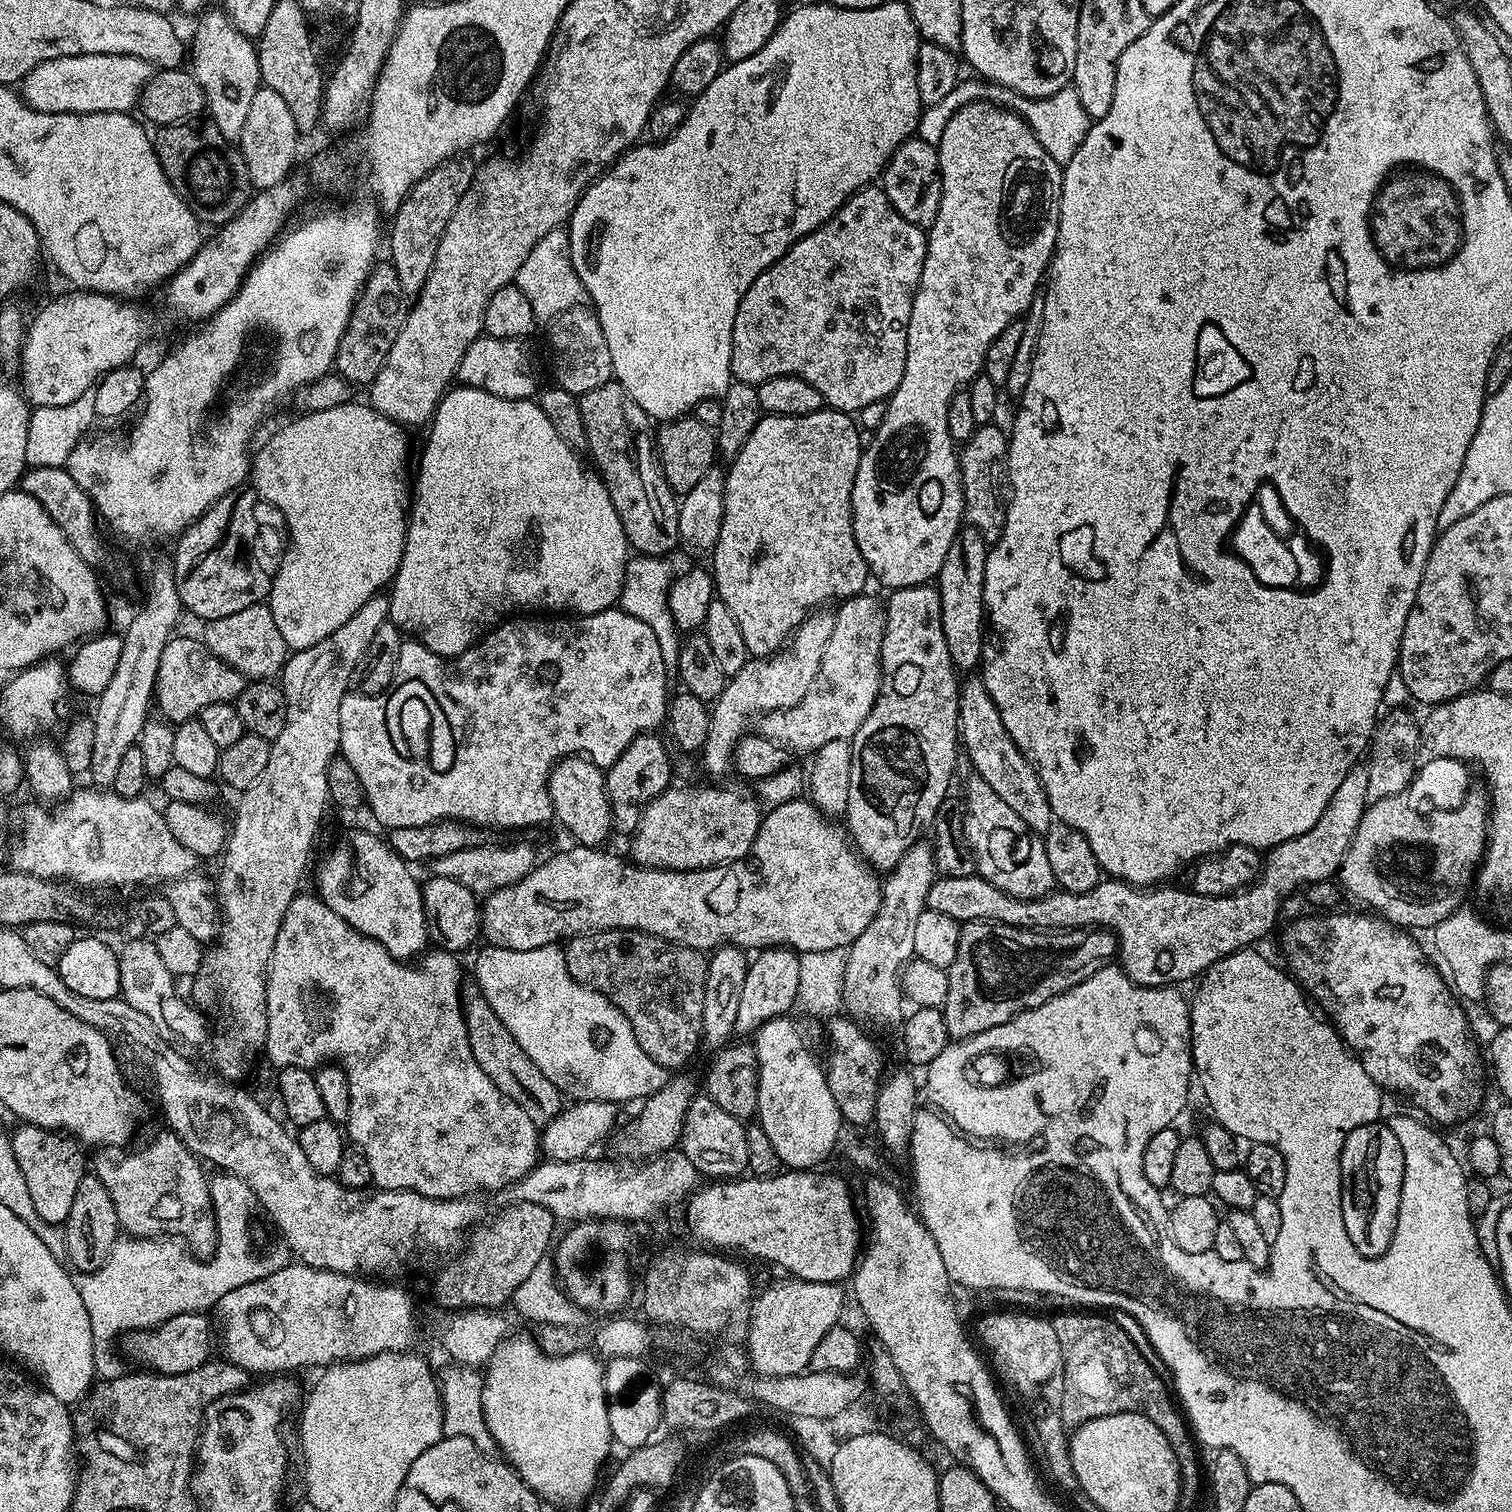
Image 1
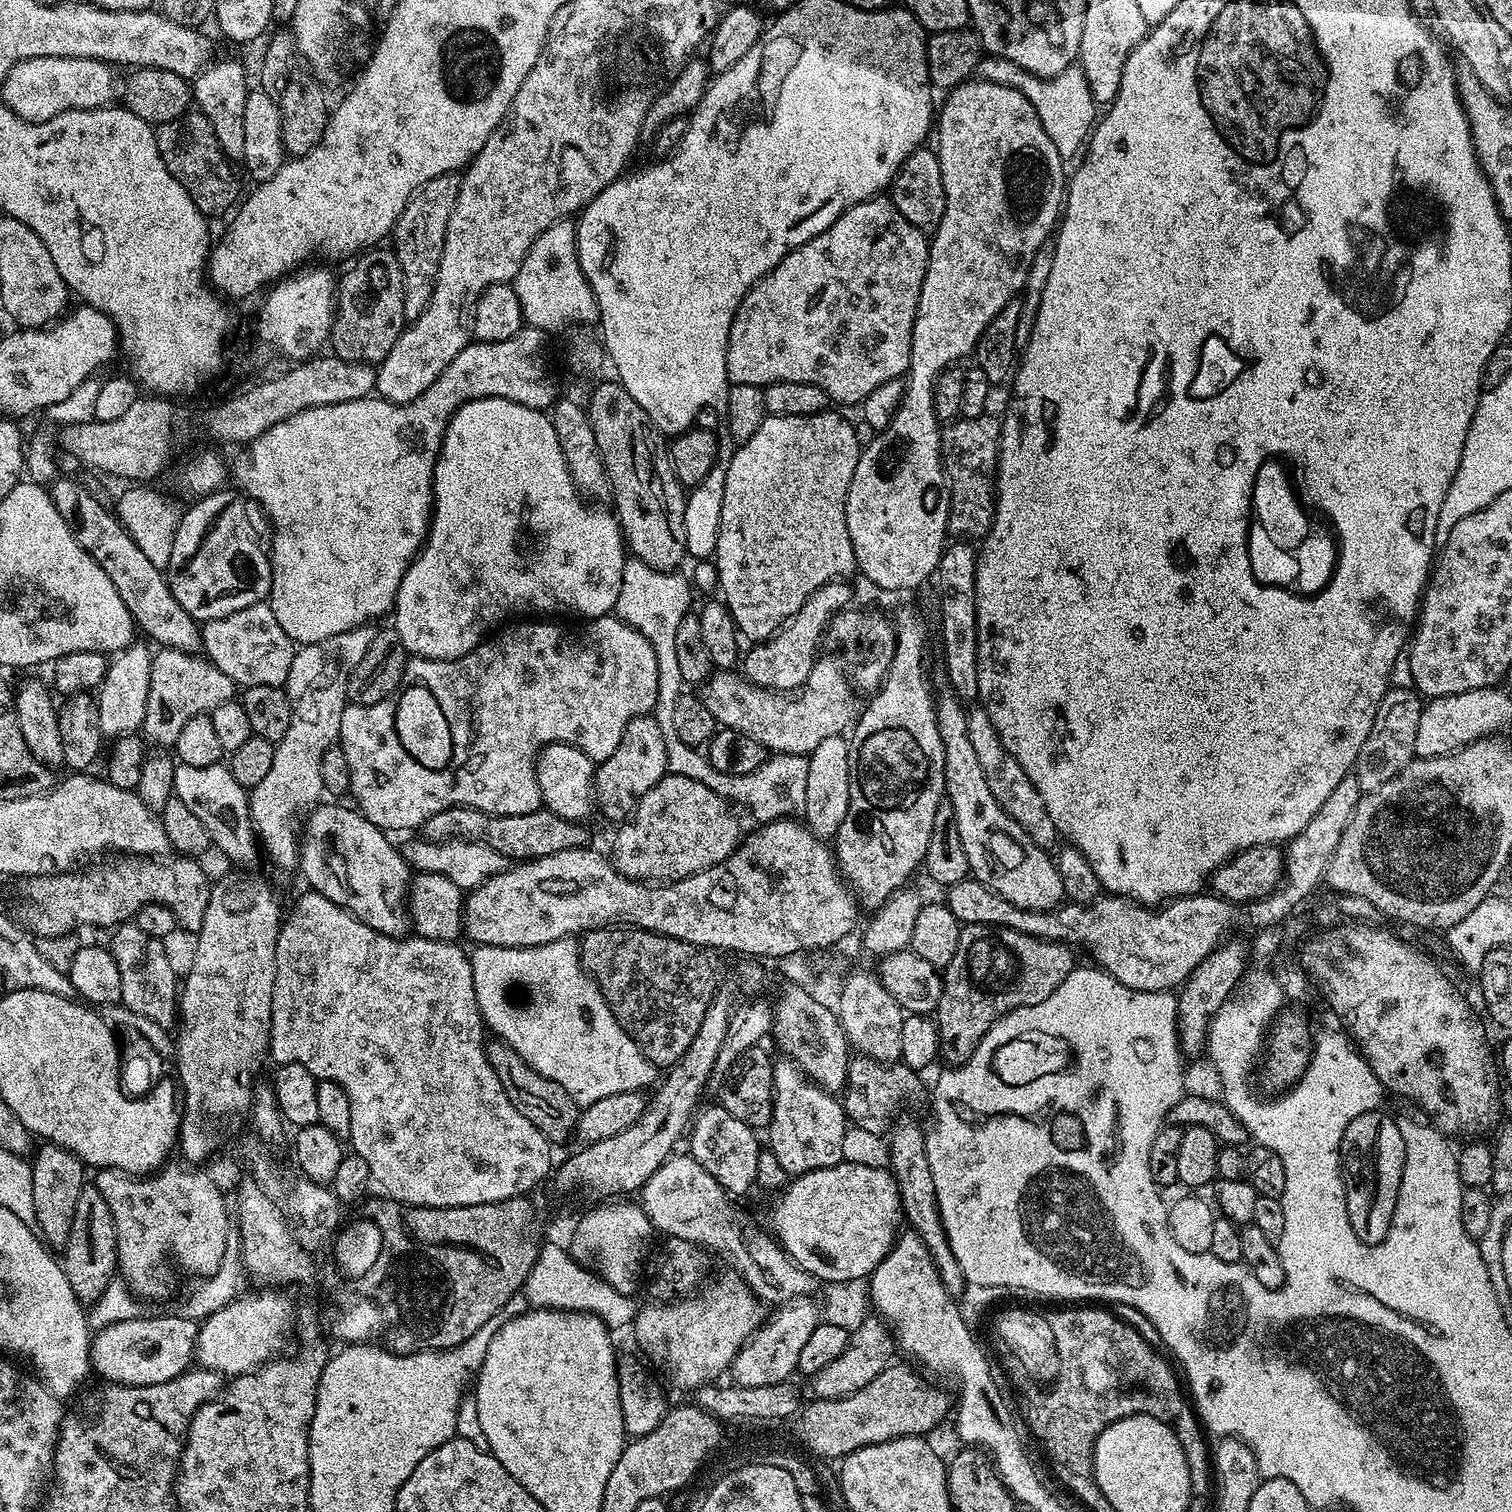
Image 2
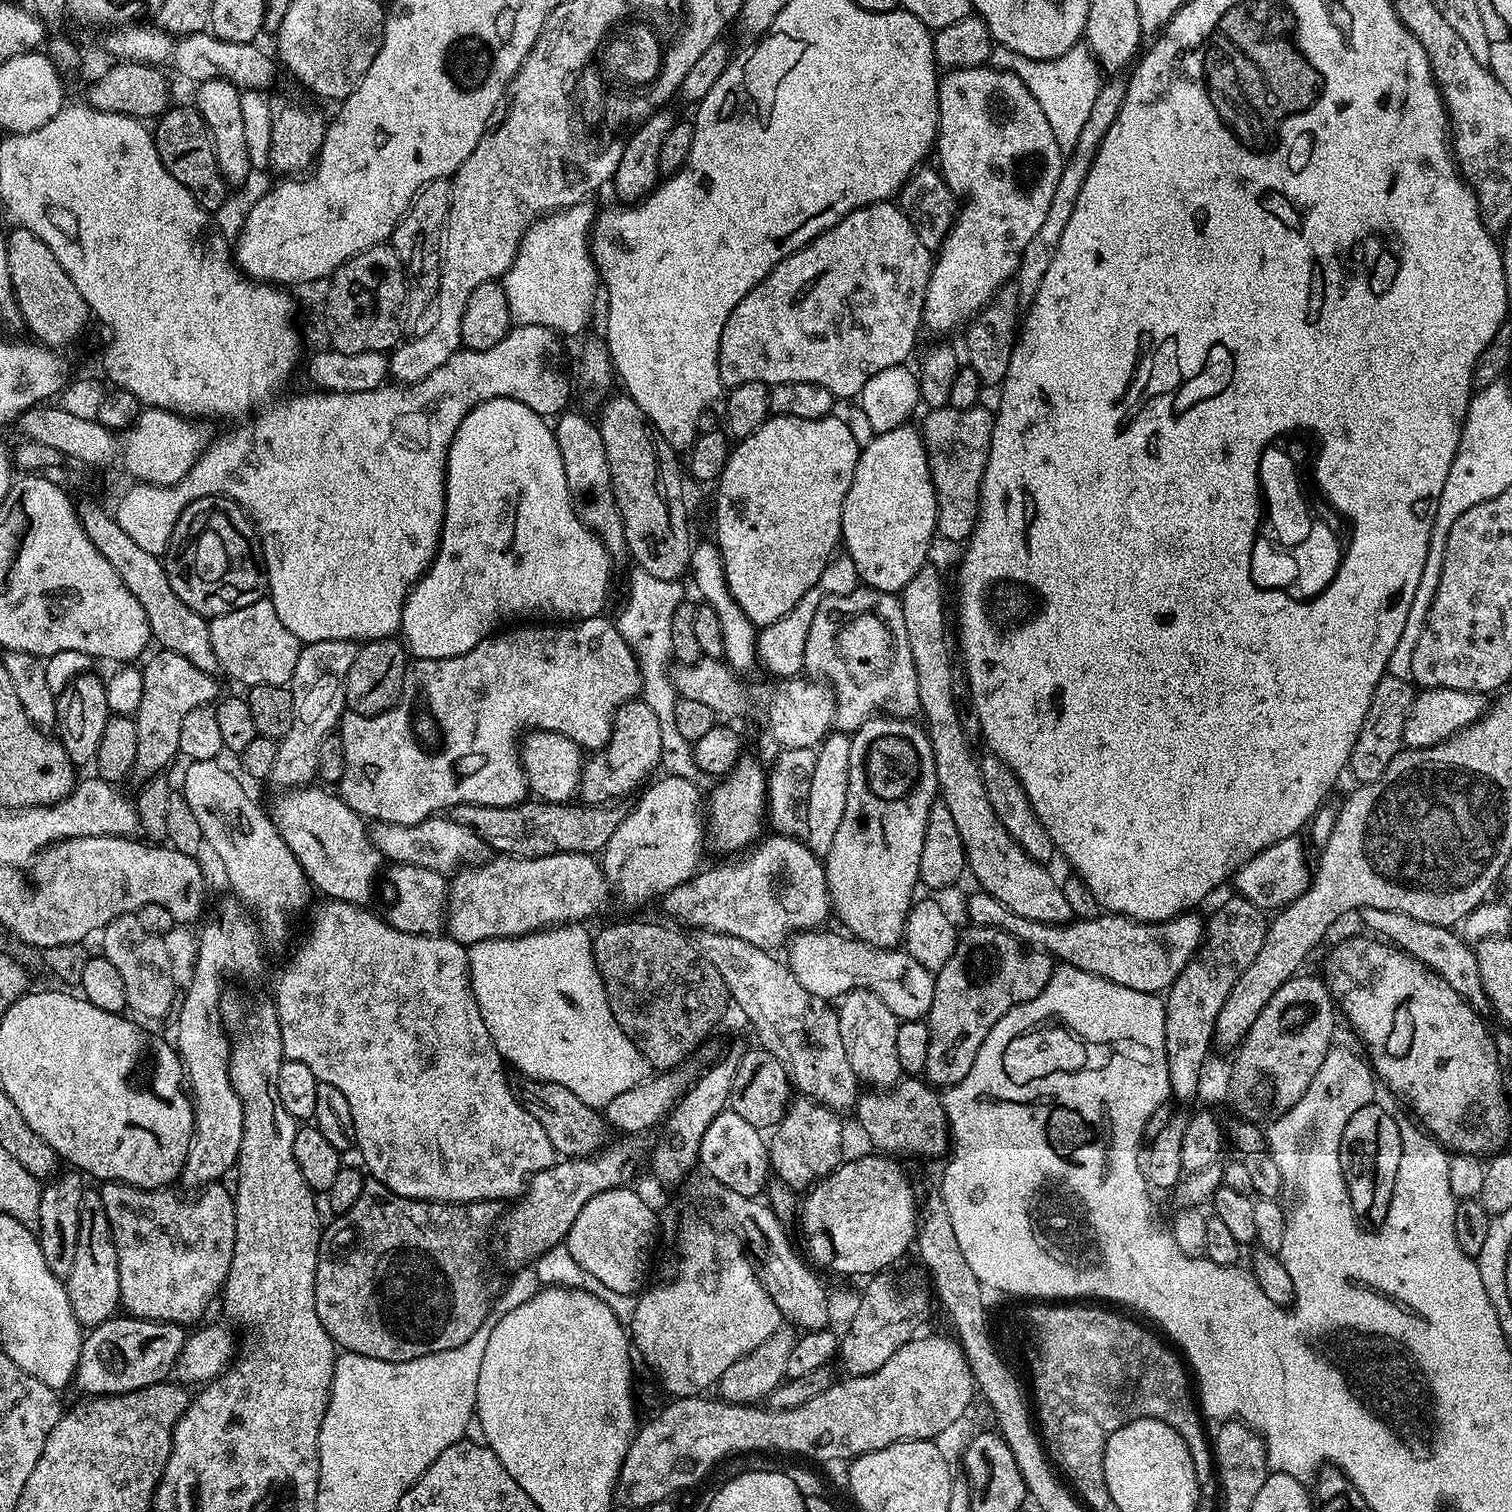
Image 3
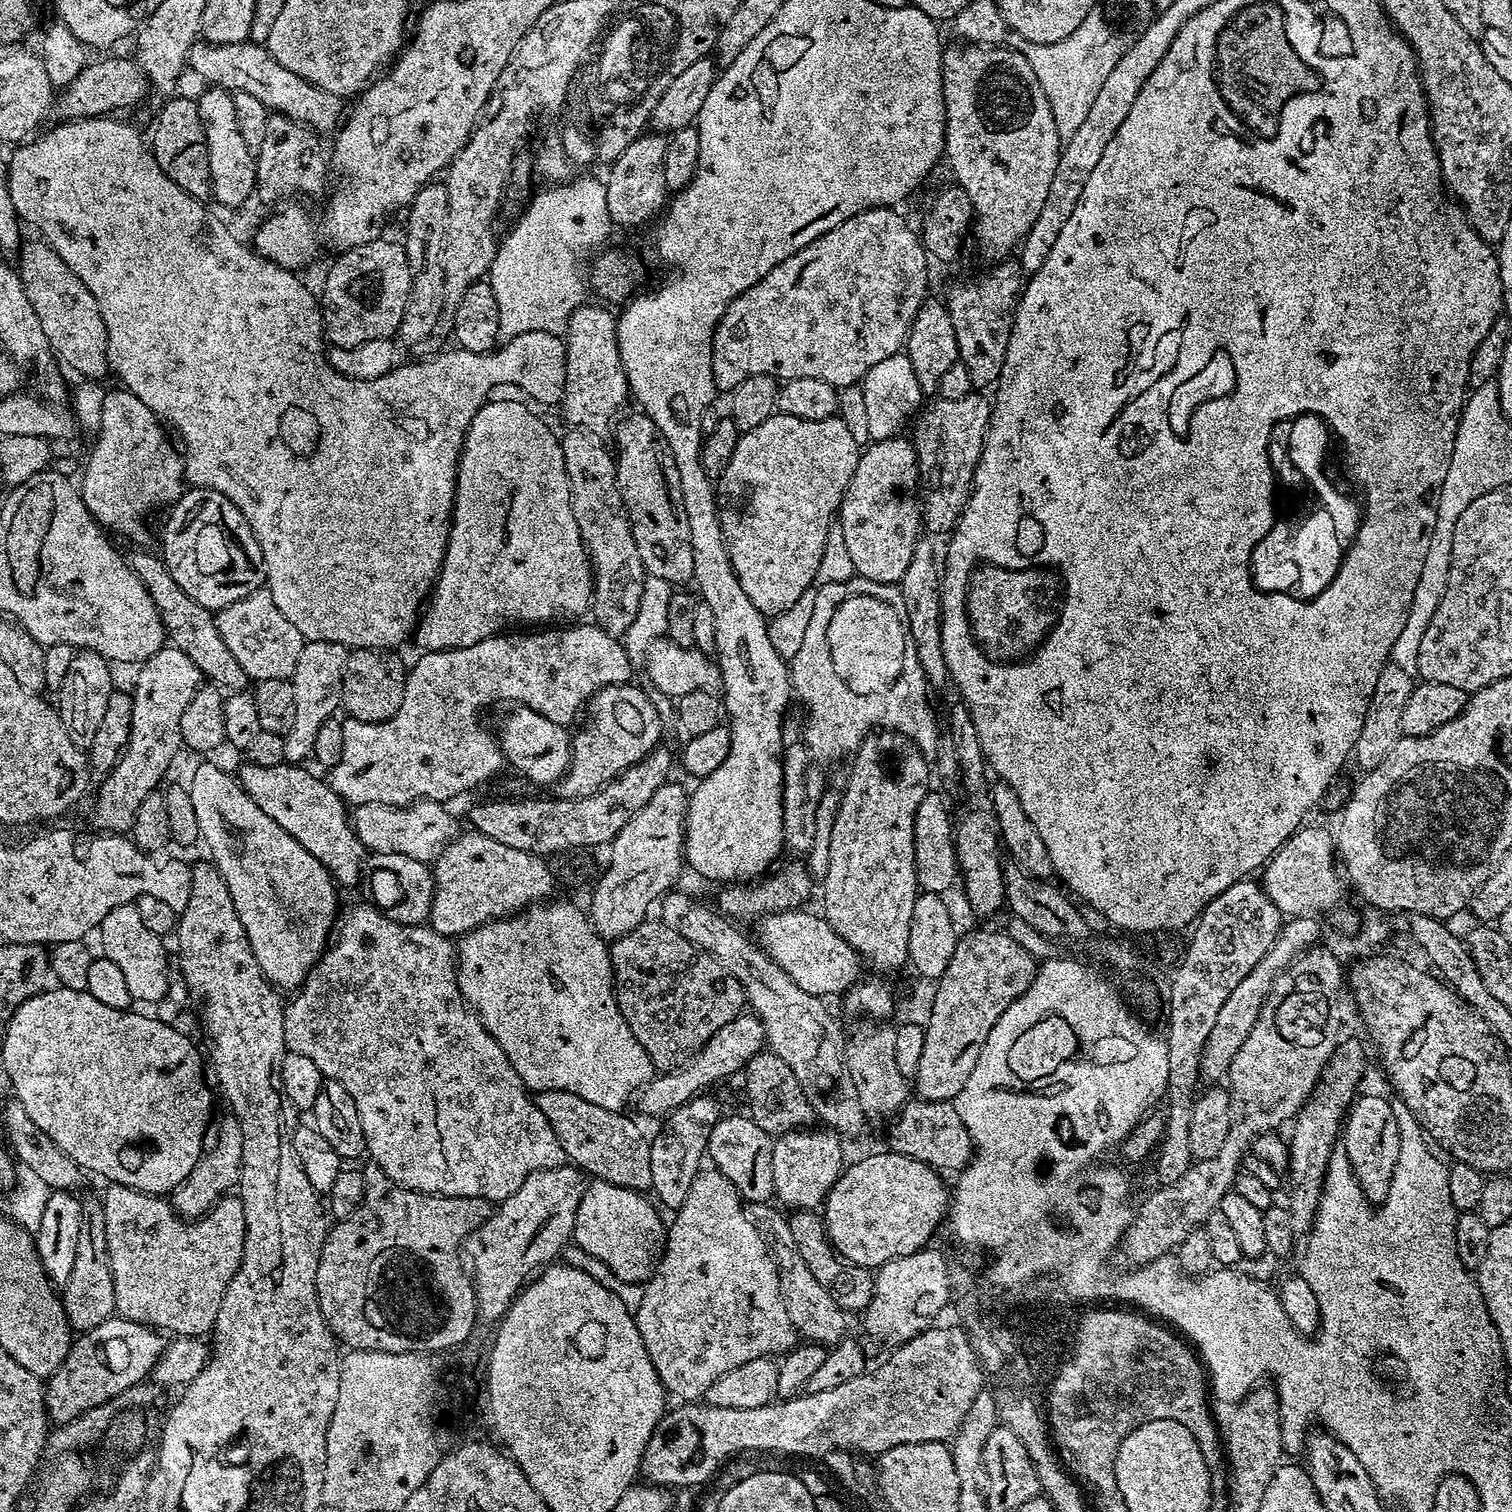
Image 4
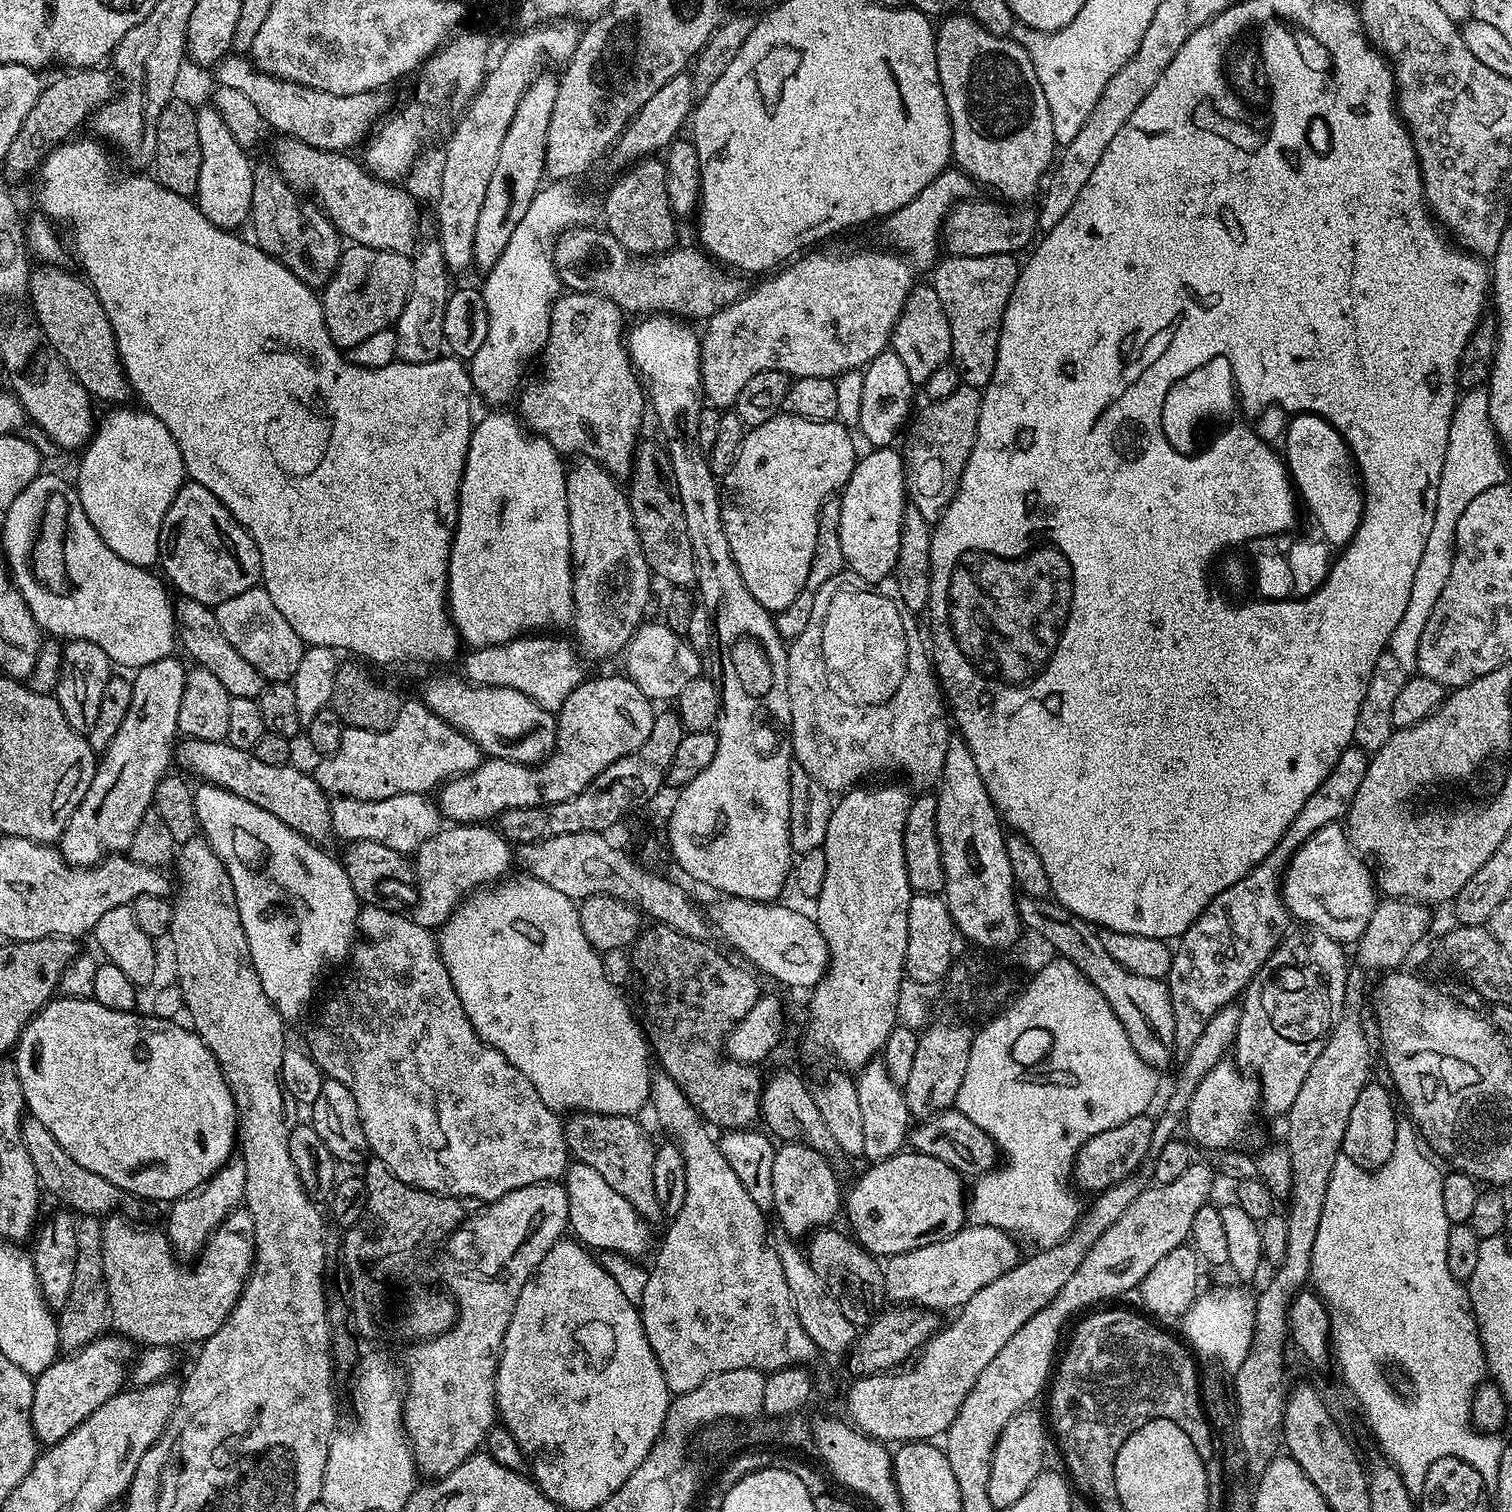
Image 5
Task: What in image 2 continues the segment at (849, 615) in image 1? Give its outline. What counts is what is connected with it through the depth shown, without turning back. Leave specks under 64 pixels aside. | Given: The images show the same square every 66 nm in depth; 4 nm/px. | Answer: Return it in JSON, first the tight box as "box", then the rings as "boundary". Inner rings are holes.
{"box":[698,655,858,756],"boundary":[[[821,655],[816,665],[810,670],[803,688],[795,694],[773,692],[770,688],[759,688],[752,684],[739,671],[716,670],[708,677],[707,681],[698,688],[700,700],[714,714],[717,725],[720,728],[733,728],[758,742],[769,753],[785,752],[786,754],[798,754],[808,756],[816,746],[819,746],[826,738],[847,733],[853,727],[858,716],[858,704],[856,708],[856,696],[852,693],[853,685],[844,677],[844,668],[836,660]]]}

